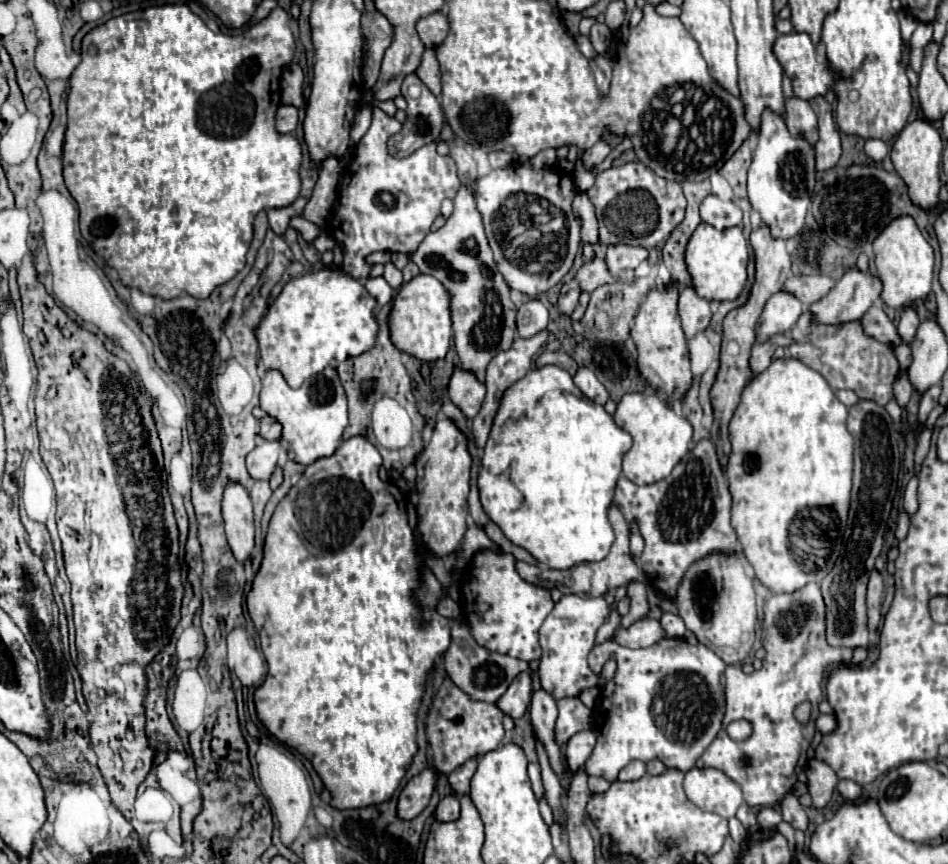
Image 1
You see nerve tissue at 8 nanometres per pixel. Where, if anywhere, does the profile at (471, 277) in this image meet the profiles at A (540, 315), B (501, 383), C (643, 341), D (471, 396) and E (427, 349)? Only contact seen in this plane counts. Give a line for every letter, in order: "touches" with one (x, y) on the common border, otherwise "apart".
A: touches (515, 320)
B: touches (495, 356)
C: apart
D: touches (471, 372)
E: touches (449, 298)

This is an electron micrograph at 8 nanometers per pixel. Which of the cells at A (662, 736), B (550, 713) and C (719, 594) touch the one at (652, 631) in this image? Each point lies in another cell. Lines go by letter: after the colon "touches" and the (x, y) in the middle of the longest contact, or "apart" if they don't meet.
A: touches (636, 648)
B: apart
C: apart

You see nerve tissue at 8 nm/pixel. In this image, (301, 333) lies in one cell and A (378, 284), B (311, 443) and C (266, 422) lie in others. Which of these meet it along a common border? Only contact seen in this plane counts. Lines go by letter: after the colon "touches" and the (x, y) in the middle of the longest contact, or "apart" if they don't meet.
A: touches (370, 295)
B: touches (303, 383)
C: apart

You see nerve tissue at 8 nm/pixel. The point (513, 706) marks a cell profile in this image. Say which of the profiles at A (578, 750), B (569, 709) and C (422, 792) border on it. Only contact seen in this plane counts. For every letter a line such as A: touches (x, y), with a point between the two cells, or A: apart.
A: apart
B: apart
C: apart

